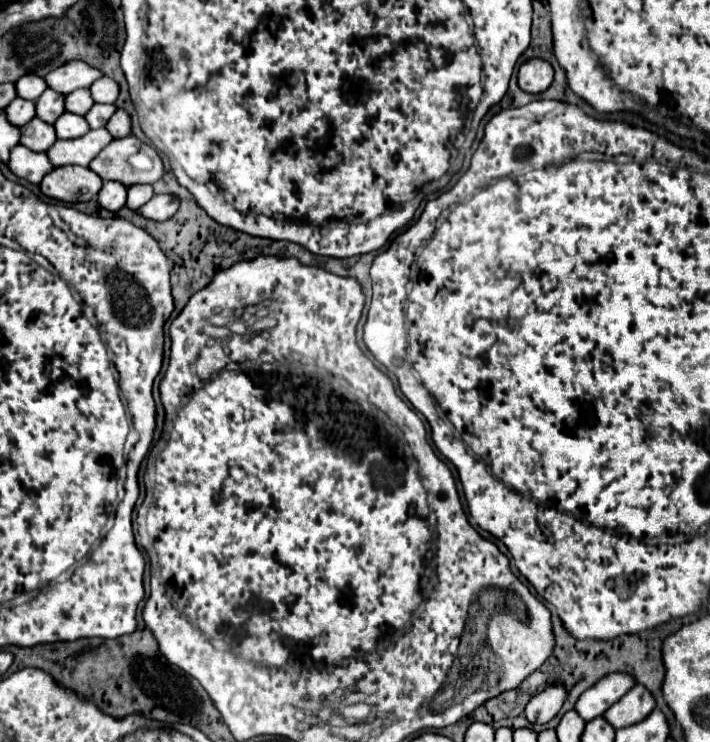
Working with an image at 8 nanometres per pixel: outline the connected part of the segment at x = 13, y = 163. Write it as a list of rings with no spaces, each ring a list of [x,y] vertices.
[[[20,145],[12,147],[12,155],[10,155],[10,161],[8,161],[8,167],[18,177],[26,177],[32,183],[40,183],[42,177],[54,169],[46,153],[28,151],[28,147],[20,147]]]

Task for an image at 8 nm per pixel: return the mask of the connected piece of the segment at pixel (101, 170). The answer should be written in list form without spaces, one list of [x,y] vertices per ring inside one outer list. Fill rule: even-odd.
[[[134,135],[114,139],[100,155],[96,155],[90,169],[104,181],[120,181],[126,187],[136,183],[156,183],[164,175],[164,163],[156,149]]]

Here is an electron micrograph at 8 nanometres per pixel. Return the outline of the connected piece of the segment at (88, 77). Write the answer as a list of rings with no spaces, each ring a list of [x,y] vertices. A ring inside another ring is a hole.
[[[74,59],[72,63],[64,63],[62,67],[56,67],[54,71],[50,71],[46,75],[46,83],[50,89],[68,95],[76,89],[90,87],[100,77],[102,77],[100,71],[96,71],[94,67],[88,67],[88,63],[80,59]]]

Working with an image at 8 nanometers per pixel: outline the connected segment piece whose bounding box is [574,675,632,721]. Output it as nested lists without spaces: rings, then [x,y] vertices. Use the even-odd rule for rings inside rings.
[[[608,675],[600,683],[592,685],[576,703],[576,711],[584,721],[592,721],[596,715],[602,715],[610,705],[614,705],[626,691],[632,689],[632,679],[628,675]]]

